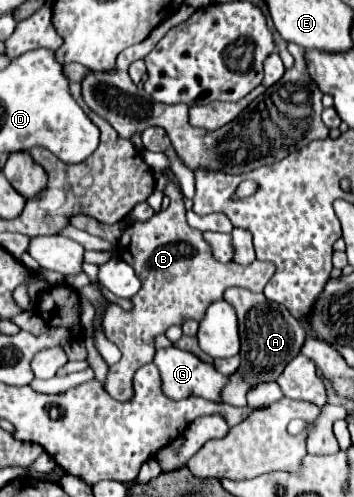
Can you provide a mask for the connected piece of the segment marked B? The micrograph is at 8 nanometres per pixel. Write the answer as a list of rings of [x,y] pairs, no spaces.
[[[168,182],[164,194],[170,198],[170,206],[154,214],[148,222],[136,222],[128,226],[116,246],[118,256],[134,266],[136,276],[142,282],[142,288],[132,298],[132,310],[120,308],[116,302],[106,306],[104,334],[120,348],[122,360],[108,370],[104,390],[120,402],[132,398],[134,372],[140,366],[152,362],[154,336],[158,332],[164,334],[168,326],[182,324],[184,318],[200,320],[208,304],[220,300],[228,286],[244,286],[252,292],[262,292],[266,282],[272,278],[272,272],[276,270],[272,262],[254,260],[250,266],[240,266],[234,262],[222,264],[214,260],[210,246],[202,238],[202,232],[188,226],[182,194],[172,182]]]

